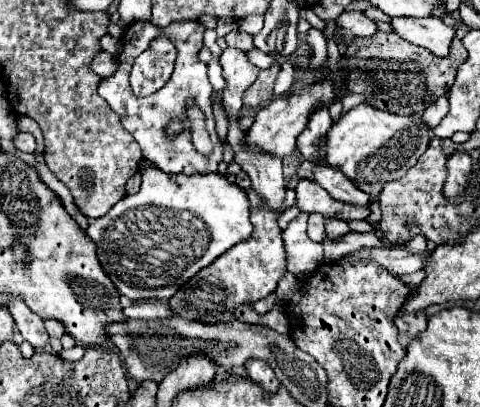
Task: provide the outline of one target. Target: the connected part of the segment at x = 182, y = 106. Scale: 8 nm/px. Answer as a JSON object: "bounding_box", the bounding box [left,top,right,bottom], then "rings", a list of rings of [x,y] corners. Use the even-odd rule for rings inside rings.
{"bounding_box":[99,20,223,174],"rings":[[[181,20],[177,22],[177,40],[173,40],[173,44],[177,44],[177,64],[173,70],[171,80],[157,90],[155,94],[147,96],[147,98],[139,98],[133,94],[131,86],[129,86],[129,72],[133,66],[133,60],[149,46],[149,42],[163,34],[161,28],[153,26],[151,22],[135,22],[127,28],[127,36],[123,36],[123,52],[117,54],[117,62],[119,62],[119,70],[105,78],[99,86],[99,94],[109,102],[109,106],[119,114],[123,128],[135,138],[135,142],[141,146],[145,160],[153,162],[157,168],[161,168],[167,174],[207,174],[207,172],[217,172],[219,162],[223,160],[223,146],[215,134],[215,116],[213,116],[213,104],[211,104],[211,94],[213,94],[213,86],[207,80],[207,64],[203,64],[199,60],[199,50],[203,48],[203,30],[205,26],[197,20]],[[187,98],[193,98],[197,108],[205,114],[205,128],[215,144],[215,150],[211,156],[201,156],[191,142],[191,126],[189,120],[185,122],[185,132],[181,132],[175,138],[167,138],[165,134],[165,126],[169,120],[179,118],[185,120],[187,116]]]}

